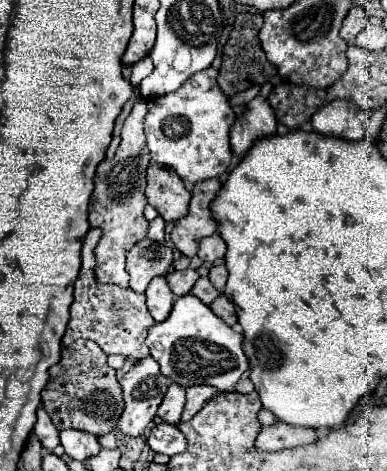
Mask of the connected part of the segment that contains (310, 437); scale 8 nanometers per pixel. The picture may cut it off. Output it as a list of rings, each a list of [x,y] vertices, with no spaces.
[[[275,421],[269,427],[261,427],[261,433],[257,435],[257,449],[279,451],[279,449],[297,447],[297,445],[307,445],[313,441],[317,441],[315,429],[295,427],[295,425],[283,423],[283,421]]]

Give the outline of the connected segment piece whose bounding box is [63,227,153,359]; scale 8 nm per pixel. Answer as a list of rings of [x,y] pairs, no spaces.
[[[97,227],[89,229],[83,251],[81,251],[81,271],[75,281],[73,289],[73,303],[71,303],[71,319],[67,325],[67,331],[63,335],[63,345],[71,345],[77,339],[89,339],[95,341],[107,355],[119,353],[131,359],[143,359],[149,355],[149,349],[145,345],[145,337],[149,333],[149,327],[153,325],[153,319],[145,307],[145,295],[135,293],[131,289],[119,289],[117,285],[101,285],[95,281],[95,255],[93,249],[101,237],[101,231]]]

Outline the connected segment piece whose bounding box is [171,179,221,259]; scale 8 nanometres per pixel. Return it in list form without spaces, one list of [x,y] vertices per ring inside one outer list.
[[[207,179],[193,187],[189,213],[175,221],[175,227],[171,231],[171,241],[181,255],[189,259],[195,257],[199,241],[217,231],[217,223],[211,221],[213,217],[209,211],[209,203],[211,199],[215,199],[219,189],[221,183],[217,179]]]

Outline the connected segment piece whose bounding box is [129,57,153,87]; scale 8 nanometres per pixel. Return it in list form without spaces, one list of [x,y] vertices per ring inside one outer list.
[[[145,57],[143,61],[139,61],[139,63],[135,63],[133,65],[133,71],[131,71],[131,85],[133,87],[139,87],[139,83],[147,77],[147,75],[151,75],[151,71],[153,71],[153,63],[151,63],[151,59],[149,57]]]

